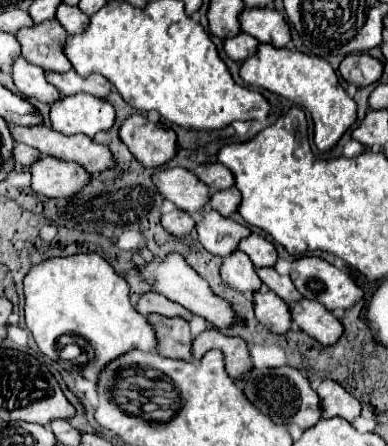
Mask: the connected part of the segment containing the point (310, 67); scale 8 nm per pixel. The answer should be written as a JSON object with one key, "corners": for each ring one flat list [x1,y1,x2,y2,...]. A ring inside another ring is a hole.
{"corners":[[260,44,258,52,242,64,240,78,248,86,270,90,300,108,306,108,314,120,314,142,320,152,334,148,342,134,356,122,356,102,346,94,334,68,324,58,306,56,290,48,282,50,270,44]]}

